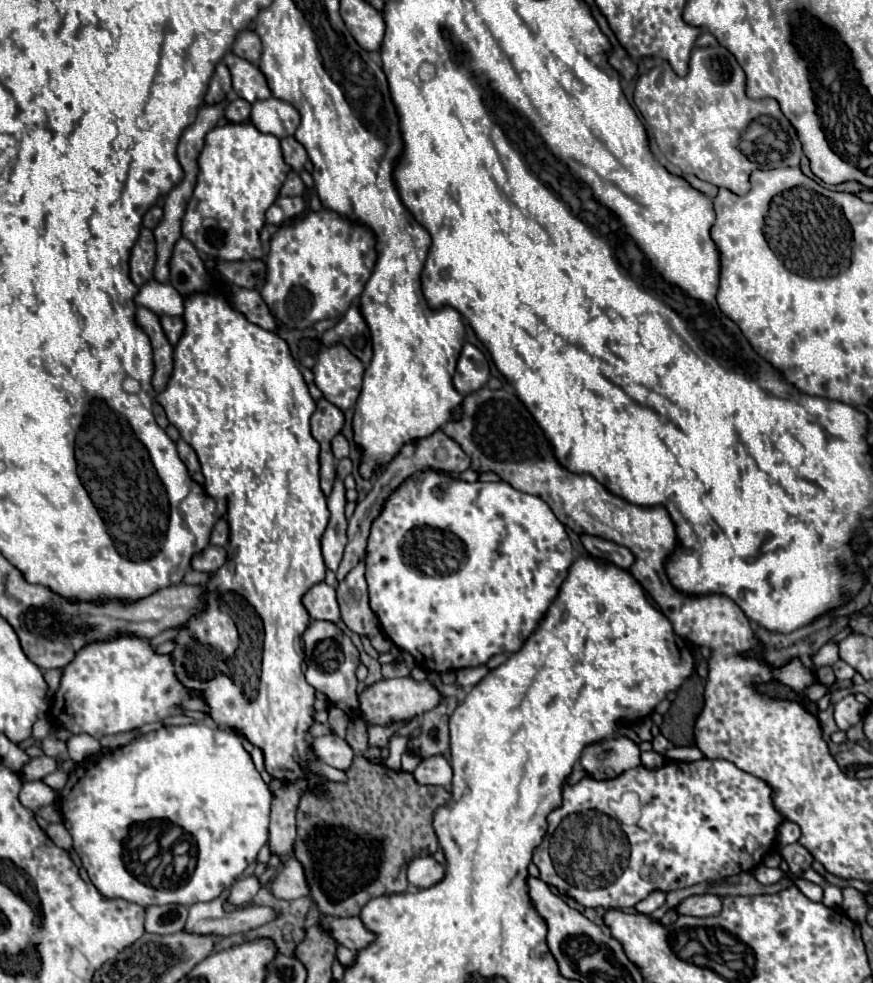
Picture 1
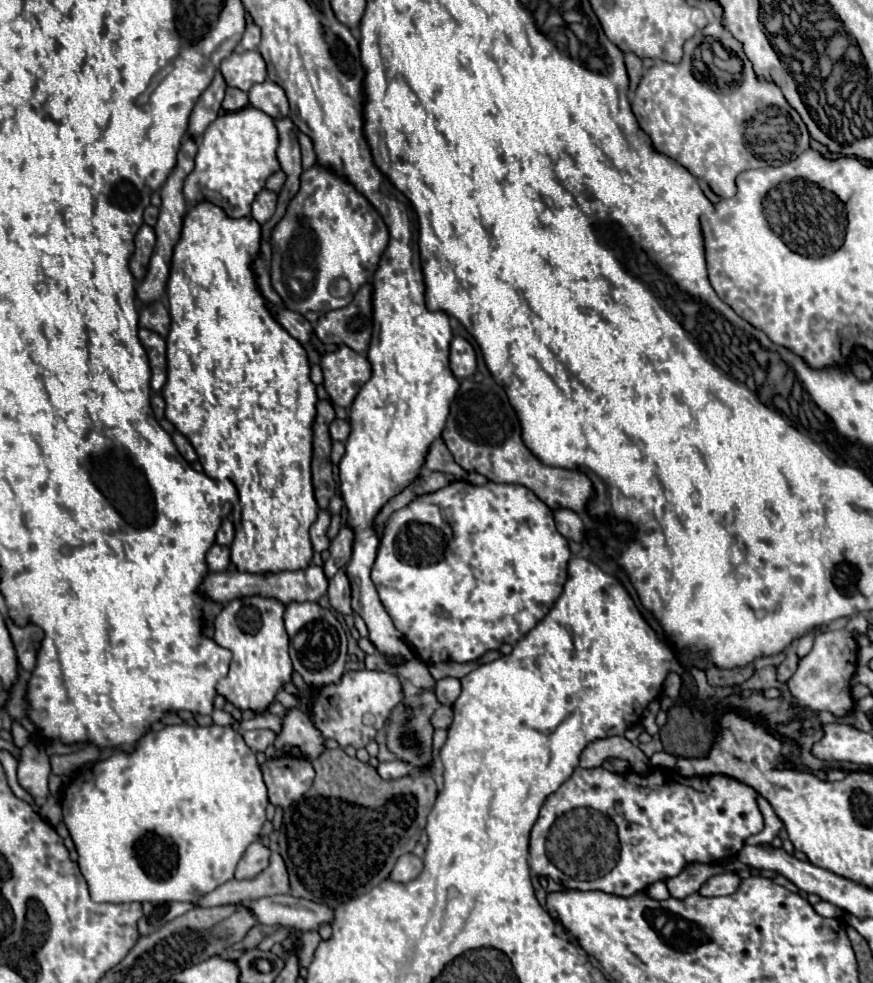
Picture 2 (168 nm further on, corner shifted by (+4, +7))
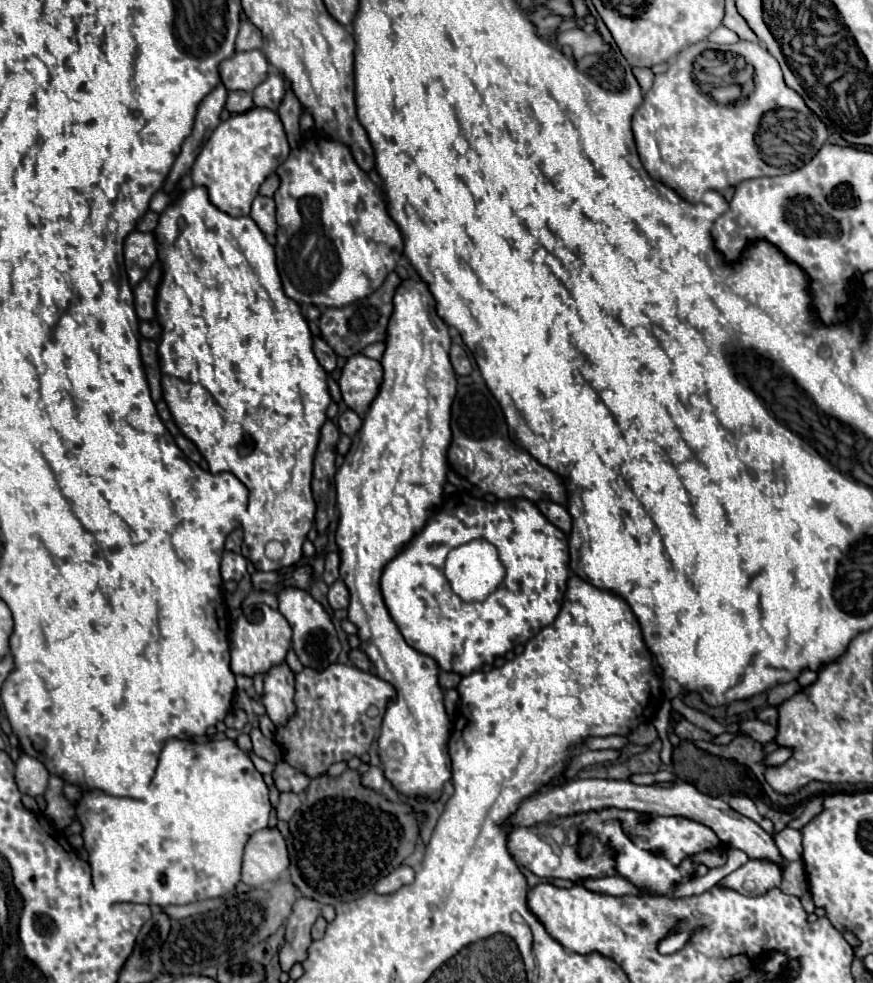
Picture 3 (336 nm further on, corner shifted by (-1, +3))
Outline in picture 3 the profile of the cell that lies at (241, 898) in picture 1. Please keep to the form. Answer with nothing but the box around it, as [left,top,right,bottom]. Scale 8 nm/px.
[243,828,289,888]

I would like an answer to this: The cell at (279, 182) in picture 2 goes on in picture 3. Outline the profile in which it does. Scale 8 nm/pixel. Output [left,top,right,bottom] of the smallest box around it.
[259,174,279,196]

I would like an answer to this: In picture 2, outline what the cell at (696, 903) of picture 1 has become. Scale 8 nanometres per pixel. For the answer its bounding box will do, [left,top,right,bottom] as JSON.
[700,872,740,896]

